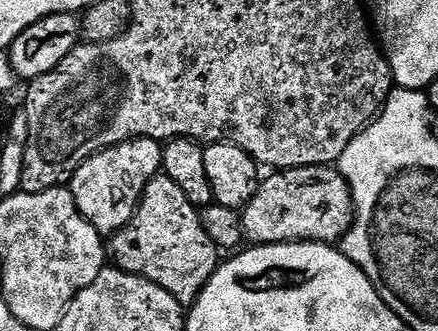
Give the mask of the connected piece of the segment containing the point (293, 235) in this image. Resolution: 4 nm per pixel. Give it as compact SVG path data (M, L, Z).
M309 165L299 169L284 169L274 171L269 174L271 177L261 182L254 192L254 197L246 204L245 209L240 213L240 224L242 226L242 236L247 242L254 245L279 245L285 241L321 241L323 243L341 242L342 236L350 230L350 225L354 222L354 197L350 194L350 185L346 182L337 168L328 165Z

